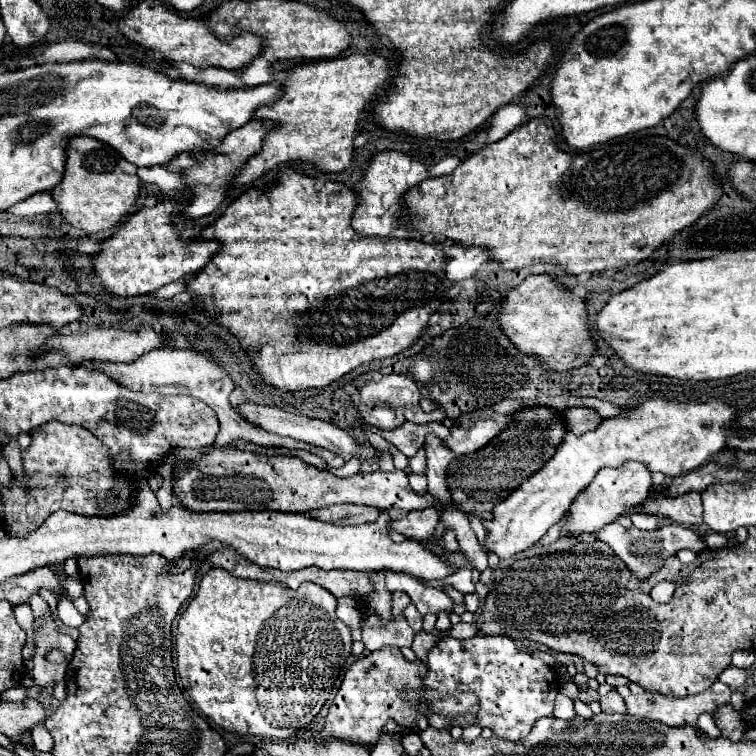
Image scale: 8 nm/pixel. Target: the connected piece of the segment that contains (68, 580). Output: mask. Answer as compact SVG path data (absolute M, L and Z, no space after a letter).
M63 574L61 578L61 592L67 596L67 598L77 598L83 594L83 584L67 574Z

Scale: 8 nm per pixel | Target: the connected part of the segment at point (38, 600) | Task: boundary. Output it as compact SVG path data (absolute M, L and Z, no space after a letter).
M33 595L29 602L34 618L40 618L41 616L50 614L50 608L47 602L39 595Z

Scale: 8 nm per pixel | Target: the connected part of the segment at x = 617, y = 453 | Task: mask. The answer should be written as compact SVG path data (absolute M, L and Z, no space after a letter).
M651 396L635 408L621 410L615 418L607 418L599 428L585 432L583 436L567 432L555 456L535 476L525 480L509 498L495 506L493 520L483 520L487 528L485 548L495 552L499 558L509 558L535 544L569 510L575 496L591 484L597 470L605 466L617 468L625 460L639 460L653 472L661 470L667 476L681 476L701 468L725 448L731 436L747 438L753 434L747 428L739 428L735 422L737 408L721 400L683 404Z

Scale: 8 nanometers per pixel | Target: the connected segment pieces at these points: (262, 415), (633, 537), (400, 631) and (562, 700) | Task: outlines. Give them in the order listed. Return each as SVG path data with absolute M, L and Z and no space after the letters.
M245 402L237 408L237 412L249 420L251 424L259 424L263 430L267 432L273 432L273 434L279 434L279 436L289 436L289 438L295 438L295 440L303 440L303 442L309 442L313 446L321 446L321 448L327 448L335 454L339 454L341 458L349 460L351 456L357 456L357 458L373 458L375 454L375 448L367 442L359 444L359 440L353 440L343 428L331 424L331 422L325 422L325 420L319 420L319 418L307 418L307 416L299 416L299 414L291 414L287 410L281 410L277 406L263 406L263 404L255 404L255 402Z
M611 522L607 526L603 526L599 532L595 532L595 538L607 542L611 546L611 550L627 564L627 568L633 572L633 578L629 582L629 586L637 586L643 578L651 576L655 570L659 570L665 562L667 556L673 556L677 554L679 550L683 548L691 548L693 552L701 552L703 548L707 548L705 540L691 528L685 528L685 526L679 526L679 524L667 524L667 526L661 526L657 530L651 530L651 532L643 532L643 530L637 530L637 528L623 528L619 522Z
M395 592L393 594L393 620L389 620L387 624L381 624L375 614L367 614L365 618L365 626L363 626L363 644L367 650L379 650L385 646L391 648L401 648L401 646L411 646L415 632L411 630L411 626L407 624L403 610L409 604L409 596L405 592Z
M559 692L557 700L555 700L555 710L553 710L553 716L557 718L563 718L563 720L571 720L577 716L575 708L573 708L573 700L567 698L563 692Z

